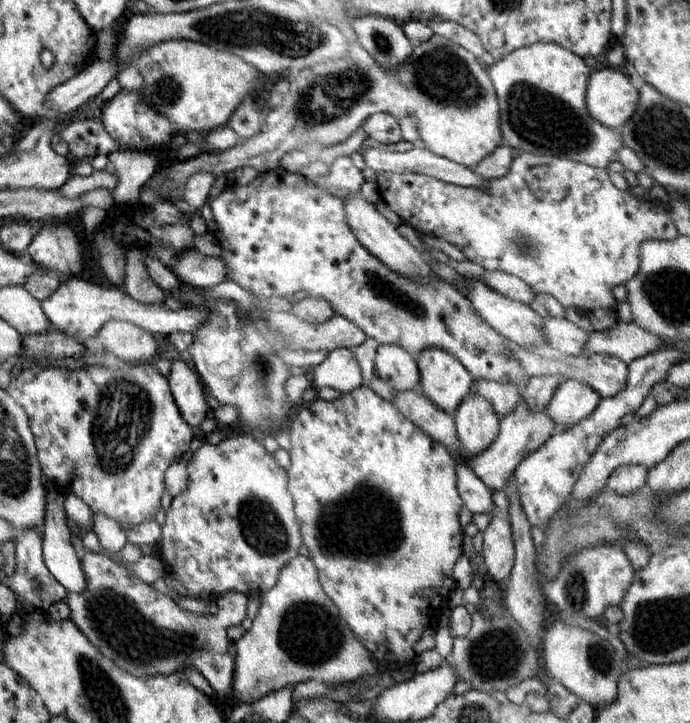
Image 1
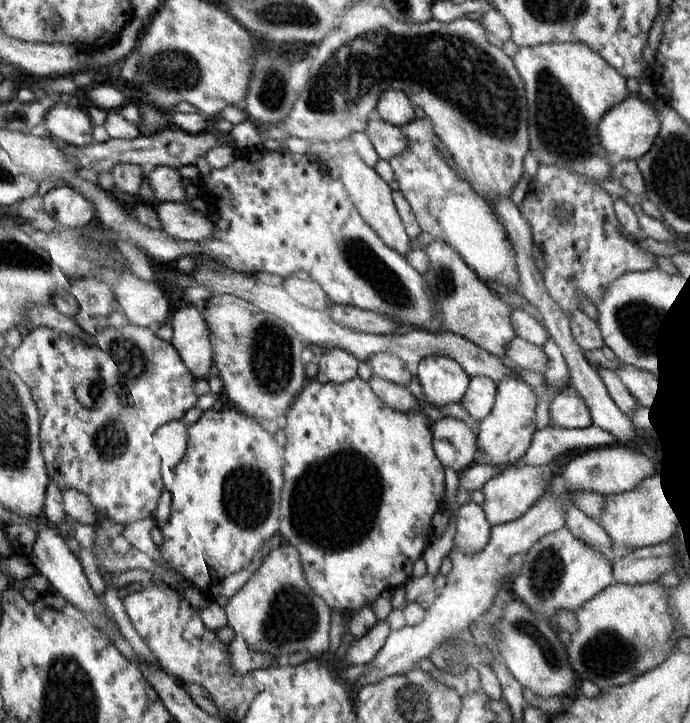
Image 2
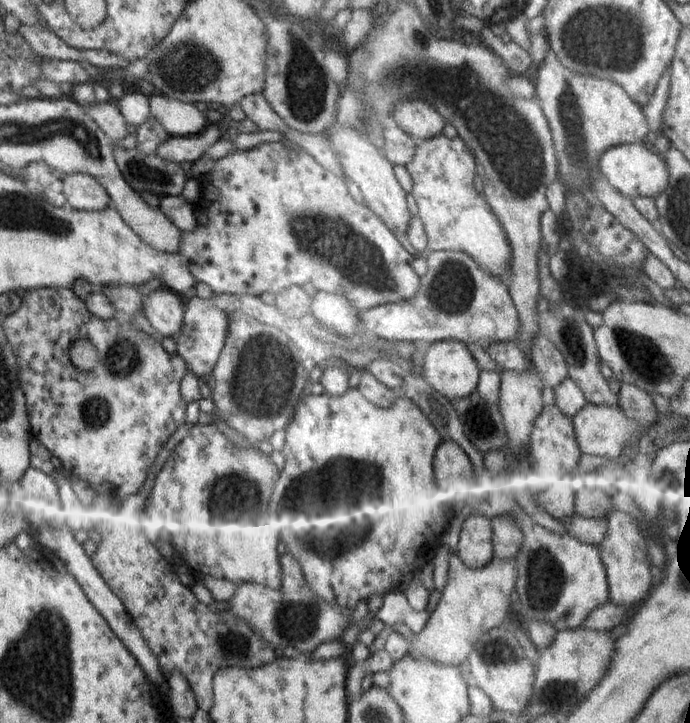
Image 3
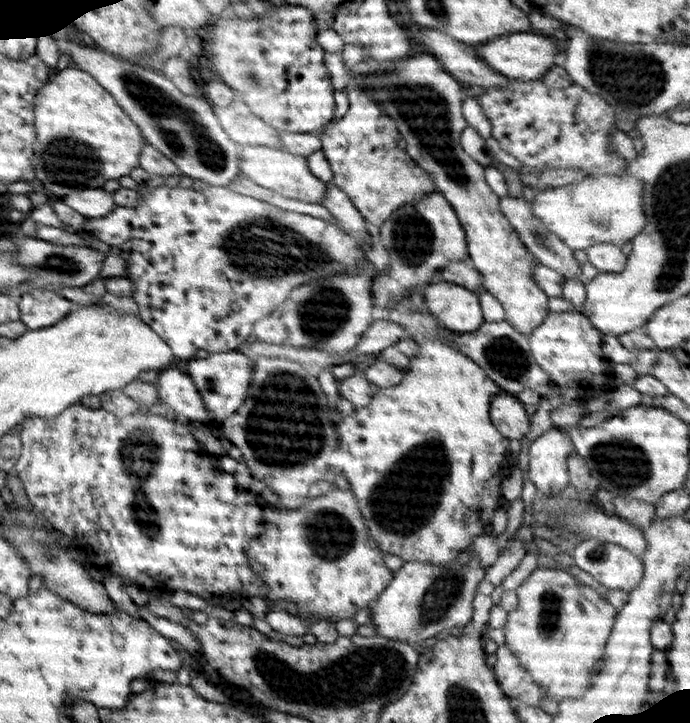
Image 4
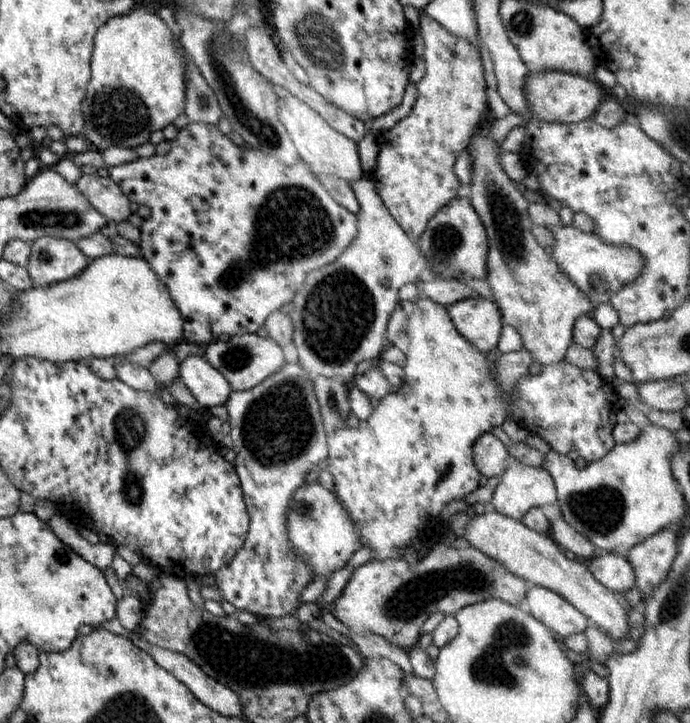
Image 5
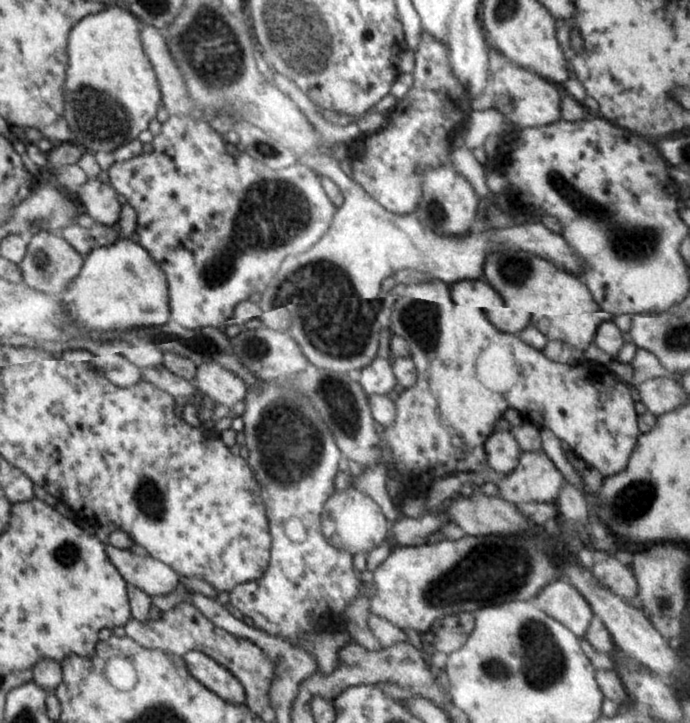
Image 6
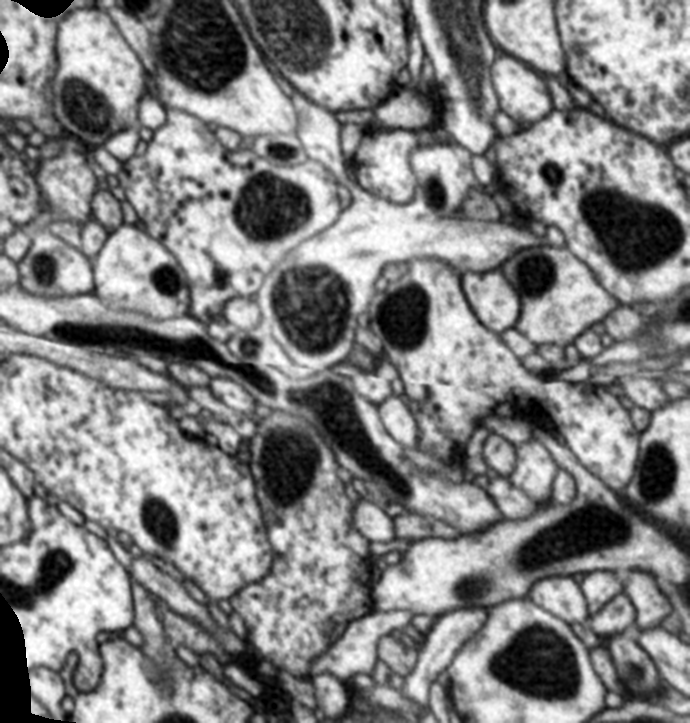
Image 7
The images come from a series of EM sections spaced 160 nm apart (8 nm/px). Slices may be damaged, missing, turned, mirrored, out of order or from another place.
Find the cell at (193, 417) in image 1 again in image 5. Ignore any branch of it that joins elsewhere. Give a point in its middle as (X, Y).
(247, 361)

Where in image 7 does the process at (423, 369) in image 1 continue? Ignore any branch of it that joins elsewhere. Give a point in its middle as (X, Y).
(496, 304)

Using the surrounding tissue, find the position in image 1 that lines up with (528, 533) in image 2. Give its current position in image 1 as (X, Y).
(560, 522)

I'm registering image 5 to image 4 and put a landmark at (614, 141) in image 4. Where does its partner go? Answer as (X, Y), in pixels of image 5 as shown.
(661, 201)

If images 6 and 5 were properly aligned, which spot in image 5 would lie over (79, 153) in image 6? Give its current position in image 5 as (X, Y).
(90, 152)

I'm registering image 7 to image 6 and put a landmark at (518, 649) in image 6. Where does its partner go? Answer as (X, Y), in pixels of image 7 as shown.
(519, 651)

